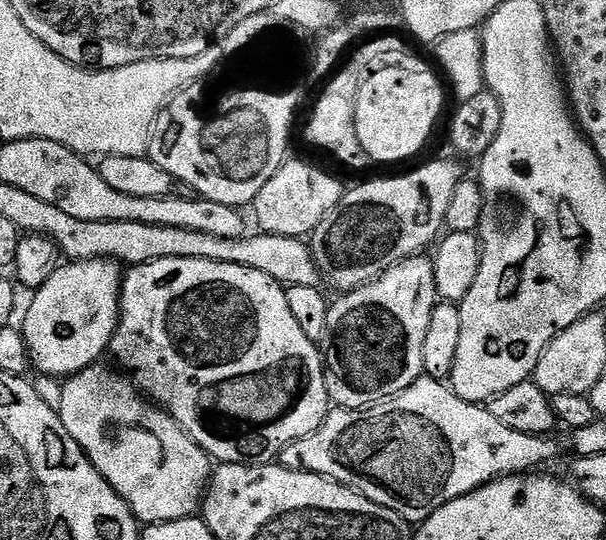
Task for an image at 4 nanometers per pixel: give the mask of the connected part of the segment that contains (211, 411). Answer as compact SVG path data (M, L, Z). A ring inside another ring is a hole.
M169 257L161 261L132 266L123 278L123 289L119 298L119 324L114 337L111 338L109 355L120 363L118 366L122 374L130 379L140 395L172 415L177 425L181 425L184 433L206 455L210 455L212 460L219 463L262 465L278 460L289 444L312 435L323 424L332 406L325 381L324 352L312 339L305 337L301 325L297 325L297 317L293 317L293 309L289 309L284 284L269 277L269 273L260 273L258 269L245 269L245 265Z

